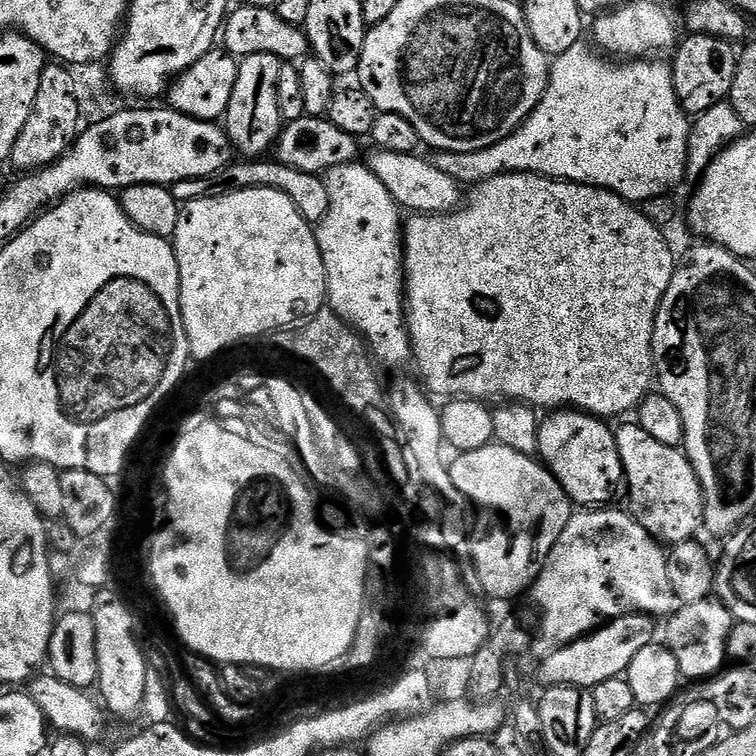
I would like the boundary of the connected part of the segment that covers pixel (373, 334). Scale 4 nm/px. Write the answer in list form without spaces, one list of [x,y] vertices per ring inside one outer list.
[[[367,163],[339,164],[323,178],[330,190],[330,210],[314,231],[326,266],[327,303],[362,337],[381,365],[400,368],[413,359],[404,295],[402,209]]]

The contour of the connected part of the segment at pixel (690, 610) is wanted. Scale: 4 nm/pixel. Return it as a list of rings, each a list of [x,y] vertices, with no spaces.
[[[709,598],[693,604],[680,604],[676,611],[667,617],[666,646],[674,654],[674,658],[678,658],[678,670],[685,681],[707,681],[725,667],[723,664],[728,660],[728,639],[733,623],[728,607],[718,598]]]

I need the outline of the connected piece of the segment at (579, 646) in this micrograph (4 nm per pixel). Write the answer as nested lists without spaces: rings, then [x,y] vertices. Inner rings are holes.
[[[643,614],[619,616],[616,620],[607,621],[596,631],[562,646],[554,654],[543,657],[541,664],[544,665],[540,672],[544,675],[545,685],[590,690],[598,686],[598,682],[606,682],[606,678],[624,676],[630,662],[634,662],[634,654],[638,654],[642,646],[657,639],[656,624],[653,617]]]

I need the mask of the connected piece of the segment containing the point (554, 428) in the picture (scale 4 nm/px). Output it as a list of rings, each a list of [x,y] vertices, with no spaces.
[[[556,410],[540,420],[538,456],[576,506],[608,506],[625,483],[615,431],[590,412]]]

